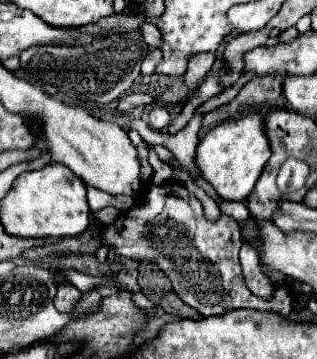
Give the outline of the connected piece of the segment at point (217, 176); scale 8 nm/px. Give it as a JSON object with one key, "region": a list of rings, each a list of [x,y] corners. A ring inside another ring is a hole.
{"region":[[[252,113],[238,121],[216,125],[204,135],[196,149],[196,165],[202,171],[202,177],[212,183],[216,193],[226,201],[244,201],[252,193],[266,161],[270,159],[270,145],[264,137],[264,129],[260,127],[260,115],[262,113]]]}

